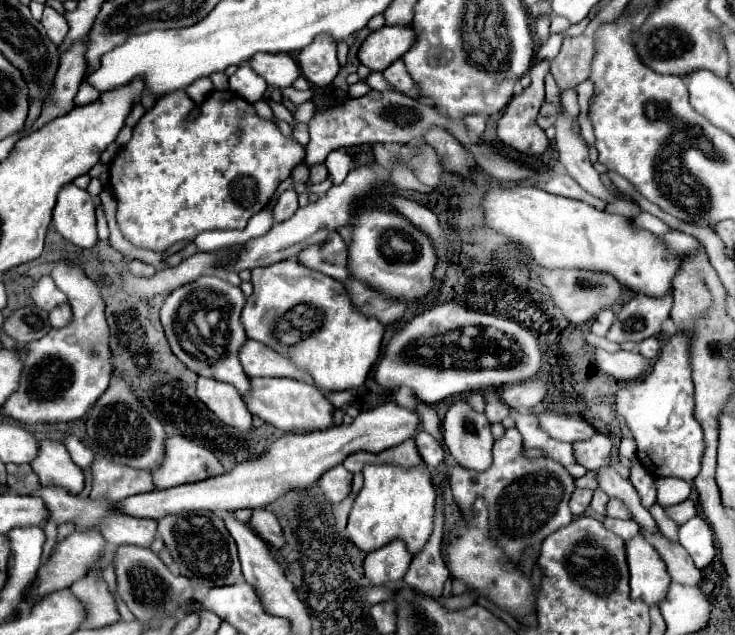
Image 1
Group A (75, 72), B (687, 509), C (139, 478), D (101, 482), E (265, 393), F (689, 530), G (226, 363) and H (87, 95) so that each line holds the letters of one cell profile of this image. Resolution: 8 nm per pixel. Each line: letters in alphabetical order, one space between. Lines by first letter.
A
B
C D
E
F
G
H

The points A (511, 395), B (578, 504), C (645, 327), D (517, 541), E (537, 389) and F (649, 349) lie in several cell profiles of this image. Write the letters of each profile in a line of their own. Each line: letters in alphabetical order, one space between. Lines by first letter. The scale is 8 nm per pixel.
A E
B
C
D
F

